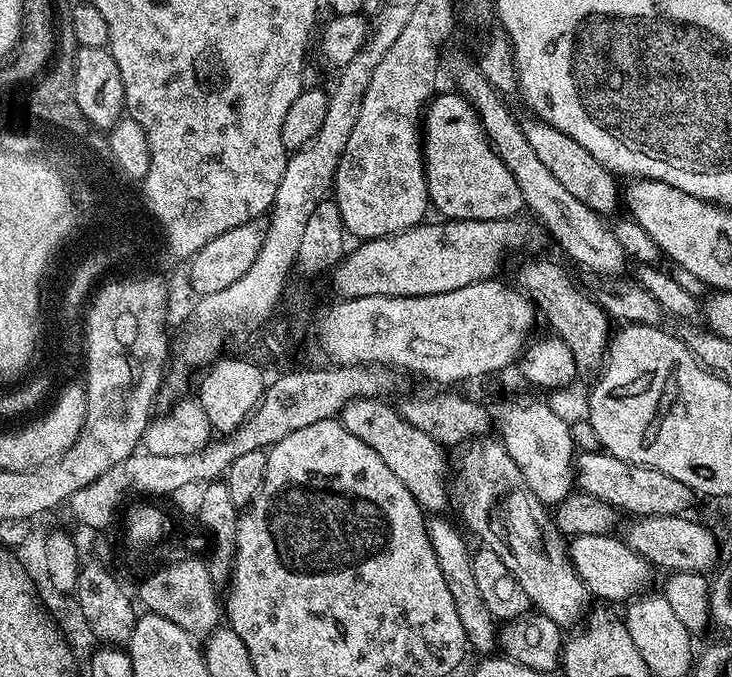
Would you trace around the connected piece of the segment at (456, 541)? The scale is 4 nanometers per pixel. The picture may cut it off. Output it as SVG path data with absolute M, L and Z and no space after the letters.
M434 516L428 520L428 537L434 546L434 556L438 558L438 566L442 570L442 578L446 578L446 586L454 597L454 607L458 610L458 618L462 618L462 630L468 639L468 648L479 654L492 654L498 648L498 621L486 610L486 602L482 602L482 594L474 579L472 565L473 549L463 540L459 530L444 516Z

